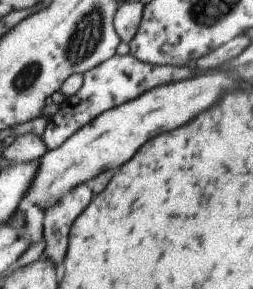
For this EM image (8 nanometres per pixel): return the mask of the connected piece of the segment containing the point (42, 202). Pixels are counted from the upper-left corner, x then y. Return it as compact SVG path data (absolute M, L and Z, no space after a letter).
M214 70L191 79L165 83L143 93L133 101L102 113L65 141L61 147L49 150L47 155L41 157L39 160L41 165L35 175L35 181L29 187L18 209L29 213L31 209L39 207L45 215L51 203L55 203L59 197L63 197L77 185L89 183L101 173L125 165L149 139L157 137L159 133L167 133L177 127L183 127L189 123L189 119L195 119L197 113L213 107L225 91L235 87L233 81L235 77Z

